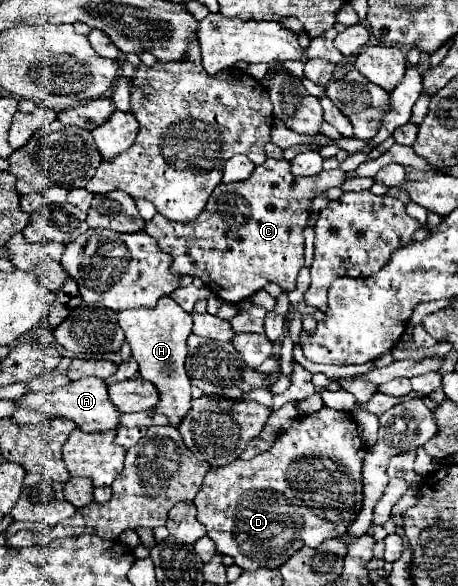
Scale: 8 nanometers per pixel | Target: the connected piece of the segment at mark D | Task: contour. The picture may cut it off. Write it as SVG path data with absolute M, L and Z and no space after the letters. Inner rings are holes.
M324 406L320 412L316 414L310 414L310 416L298 416L292 426L272 444L272 448L252 460L234 460L232 464L228 466L222 466L222 468L210 468L210 472L206 474L206 480L204 480L204 486L200 488L198 496L194 498L194 506L198 510L196 514L196 520L206 528L206 534L214 540L216 544L216 550L220 554L228 554L234 558L234 562L242 568L242 570L258 570L258 568L278 568L282 566L294 552L298 552L300 548L308 546L308 548L318 548L324 540L328 538L336 538L336 536L344 536L348 526L356 520L358 516L358 510L362 508L362 480L360 480L360 472L362 472L362 460L364 460L364 454L366 454L366 444L360 440L358 432L356 432L356 422L350 414L346 412L340 412L340 410L332 410L328 406ZM314 456L314 458L330 458L330 460L336 460L336 462L308 462L308 458ZM306 498L318 498L318 510L316 508L310 508L306 506Z

